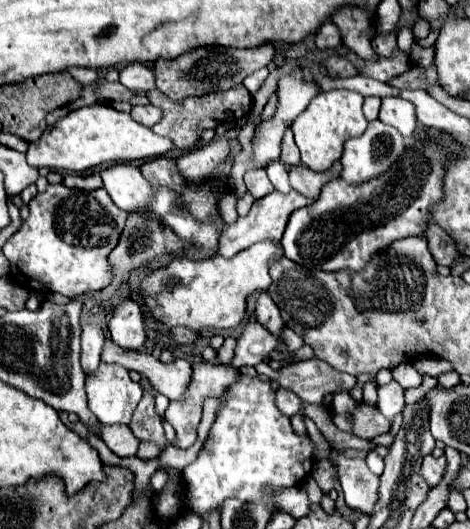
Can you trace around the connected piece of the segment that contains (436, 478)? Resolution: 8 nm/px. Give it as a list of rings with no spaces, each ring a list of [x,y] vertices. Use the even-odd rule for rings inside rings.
[[[433,456],[423,458],[421,476],[429,486],[437,486],[441,482],[443,472],[445,472],[445,458],[433,458]]]

